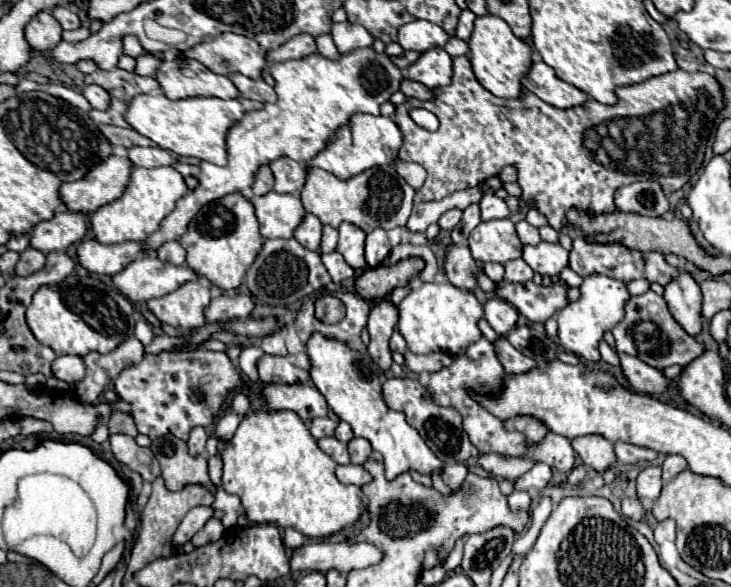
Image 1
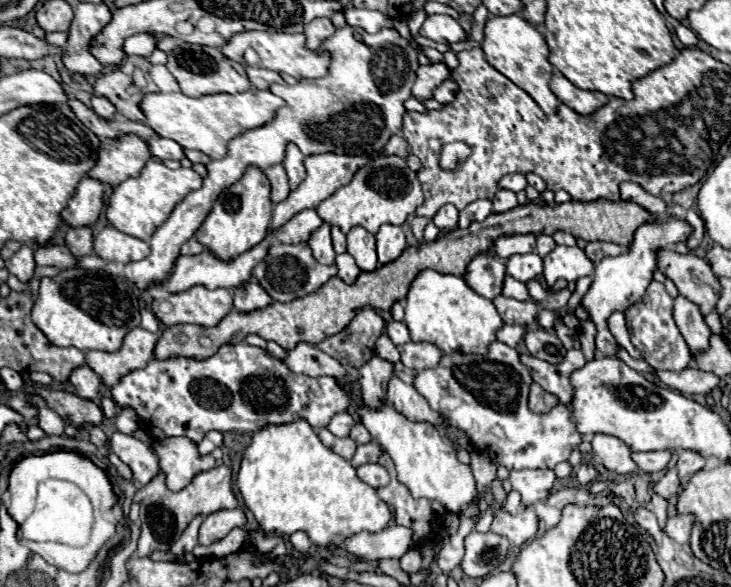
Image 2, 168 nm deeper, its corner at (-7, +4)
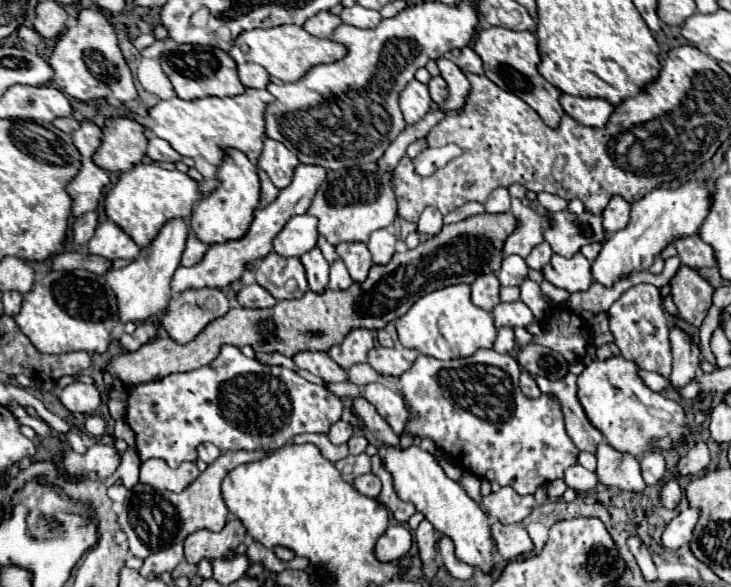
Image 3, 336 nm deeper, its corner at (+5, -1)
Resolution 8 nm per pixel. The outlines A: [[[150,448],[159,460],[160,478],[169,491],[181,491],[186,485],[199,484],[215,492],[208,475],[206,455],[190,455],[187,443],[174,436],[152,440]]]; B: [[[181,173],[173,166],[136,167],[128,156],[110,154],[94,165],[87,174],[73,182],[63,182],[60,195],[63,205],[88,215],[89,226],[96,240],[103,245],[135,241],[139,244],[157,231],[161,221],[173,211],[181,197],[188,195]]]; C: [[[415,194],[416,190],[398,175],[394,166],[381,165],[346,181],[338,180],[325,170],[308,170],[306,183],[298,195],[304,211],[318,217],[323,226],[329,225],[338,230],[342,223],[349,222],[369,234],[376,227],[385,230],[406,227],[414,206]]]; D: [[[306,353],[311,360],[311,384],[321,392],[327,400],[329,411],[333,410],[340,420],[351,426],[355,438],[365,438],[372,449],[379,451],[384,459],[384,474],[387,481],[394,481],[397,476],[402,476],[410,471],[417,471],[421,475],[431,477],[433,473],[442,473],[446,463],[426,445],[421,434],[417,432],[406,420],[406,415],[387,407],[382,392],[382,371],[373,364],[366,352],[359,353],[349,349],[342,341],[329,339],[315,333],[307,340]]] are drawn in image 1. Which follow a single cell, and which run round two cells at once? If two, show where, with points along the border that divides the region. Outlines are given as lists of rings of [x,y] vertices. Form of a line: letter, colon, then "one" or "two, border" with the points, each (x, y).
A: one
B: two, border (134, 166), (130, 170), (129, 182), (124, 191), (117, 198), (99, 206), (88, 215)
C: one
D: one

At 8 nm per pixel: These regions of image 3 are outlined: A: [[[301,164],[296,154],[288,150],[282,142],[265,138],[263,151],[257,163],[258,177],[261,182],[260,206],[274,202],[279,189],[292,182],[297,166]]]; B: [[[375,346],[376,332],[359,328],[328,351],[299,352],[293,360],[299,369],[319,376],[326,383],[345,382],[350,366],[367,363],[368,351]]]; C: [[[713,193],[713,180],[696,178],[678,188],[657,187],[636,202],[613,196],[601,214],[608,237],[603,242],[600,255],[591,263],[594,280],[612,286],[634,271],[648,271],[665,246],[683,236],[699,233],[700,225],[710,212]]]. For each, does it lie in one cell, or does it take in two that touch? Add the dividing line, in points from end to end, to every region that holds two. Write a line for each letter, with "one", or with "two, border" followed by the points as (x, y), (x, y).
A: two, border (259, 170), (261, 169), (279, 188)
B: two, border (327, 351), (328, 356), (346, 371)
C: two, border (631, 203), (628, 223), (624, 227), (608, 234)

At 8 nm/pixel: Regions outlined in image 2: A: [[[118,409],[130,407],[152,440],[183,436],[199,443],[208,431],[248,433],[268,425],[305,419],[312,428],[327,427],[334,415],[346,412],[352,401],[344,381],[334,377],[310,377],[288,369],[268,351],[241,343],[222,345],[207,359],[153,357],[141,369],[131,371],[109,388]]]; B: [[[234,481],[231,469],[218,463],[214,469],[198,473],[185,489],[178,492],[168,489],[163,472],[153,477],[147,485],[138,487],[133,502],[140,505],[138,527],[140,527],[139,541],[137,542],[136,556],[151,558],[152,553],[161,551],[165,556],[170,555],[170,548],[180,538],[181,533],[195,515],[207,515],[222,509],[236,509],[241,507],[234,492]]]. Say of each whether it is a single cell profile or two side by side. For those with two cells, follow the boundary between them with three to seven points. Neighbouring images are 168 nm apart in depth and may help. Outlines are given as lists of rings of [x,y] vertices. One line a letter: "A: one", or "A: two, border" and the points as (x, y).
A: one
B: one

